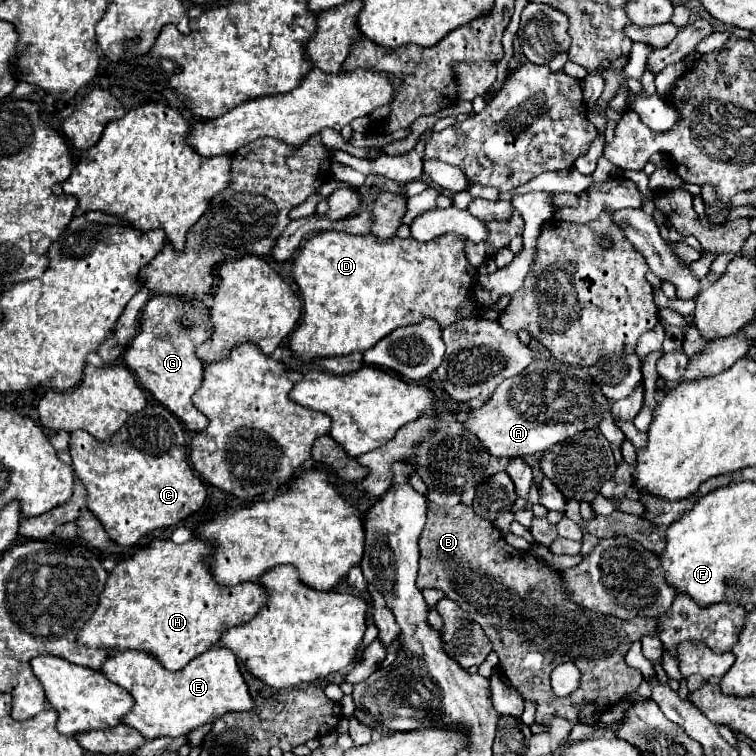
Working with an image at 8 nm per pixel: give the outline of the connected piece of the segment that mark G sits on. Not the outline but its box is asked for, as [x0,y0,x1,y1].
[125,295,211,431]

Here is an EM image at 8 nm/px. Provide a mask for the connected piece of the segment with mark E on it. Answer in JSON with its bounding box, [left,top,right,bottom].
[103,647,255,739]

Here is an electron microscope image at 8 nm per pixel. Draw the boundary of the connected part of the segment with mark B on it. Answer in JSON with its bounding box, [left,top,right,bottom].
[419,503,659,725]

